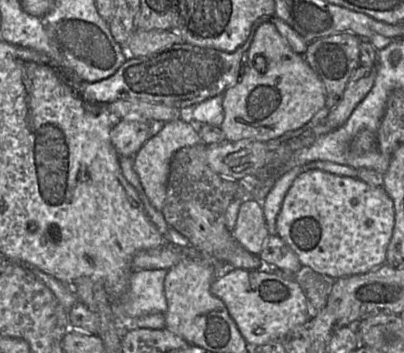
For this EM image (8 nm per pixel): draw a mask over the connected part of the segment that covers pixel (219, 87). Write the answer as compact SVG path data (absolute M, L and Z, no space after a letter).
M276 16L257 19L246 42L234 52L191 45L174 30L137 28L125 45L129 57L120 68L112 76L100 81L80 80L77 91L82 99L90 101L89 103L139 99L177 107L180 110L190 110L208 98L223 94L239 80L247 52L259 26L264 22L274 24L294 52L302 55L306 52L309 43L290 25Z

